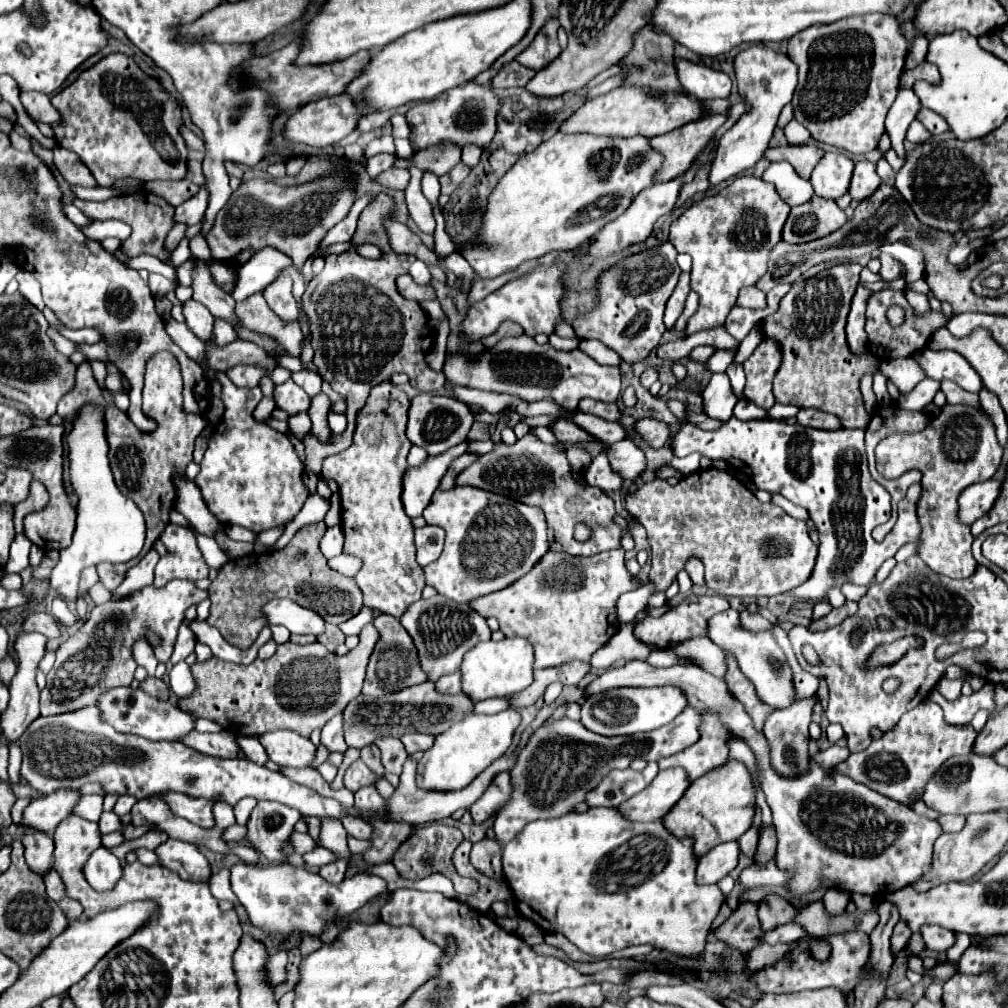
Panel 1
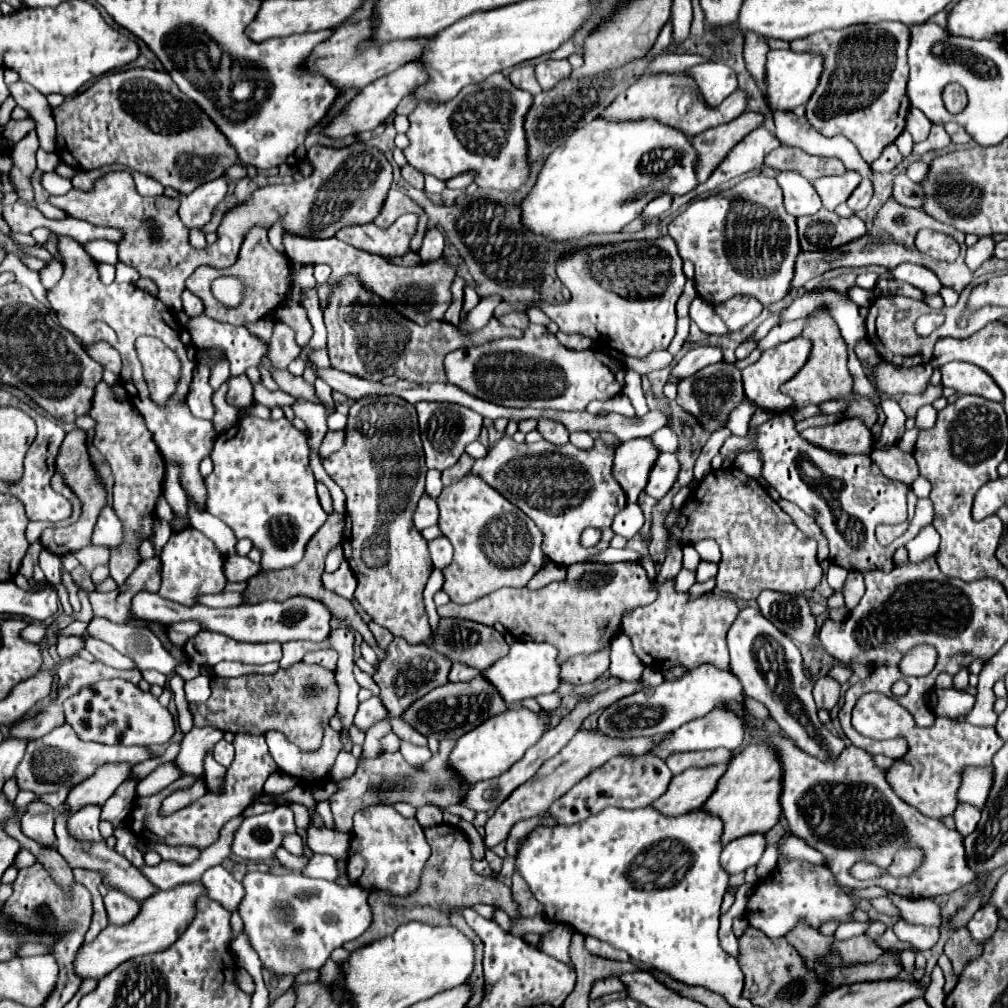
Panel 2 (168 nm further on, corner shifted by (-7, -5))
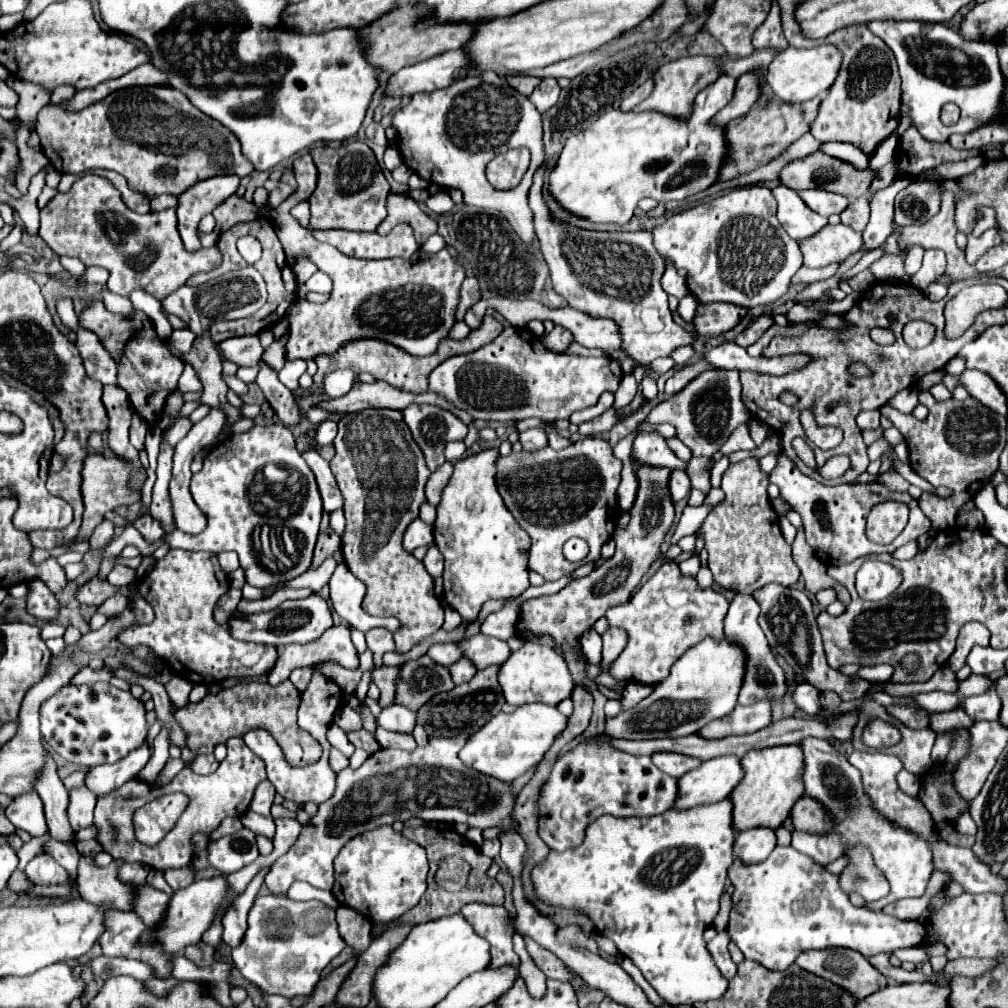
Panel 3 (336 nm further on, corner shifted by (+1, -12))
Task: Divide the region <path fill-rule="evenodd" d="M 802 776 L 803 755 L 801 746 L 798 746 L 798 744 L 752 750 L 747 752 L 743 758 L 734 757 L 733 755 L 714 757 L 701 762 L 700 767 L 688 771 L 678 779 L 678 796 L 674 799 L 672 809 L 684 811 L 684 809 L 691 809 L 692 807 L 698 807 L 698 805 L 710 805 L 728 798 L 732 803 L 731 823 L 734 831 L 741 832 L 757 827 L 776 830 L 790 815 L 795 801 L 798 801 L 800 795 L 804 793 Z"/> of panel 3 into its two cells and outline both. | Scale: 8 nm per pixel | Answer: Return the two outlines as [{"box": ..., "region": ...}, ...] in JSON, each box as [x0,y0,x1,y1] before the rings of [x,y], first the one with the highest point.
[{"box":[728,744,804,832],"region":[[[792,744],[752,750],[740,758],[740,764],[743,778],[728,796],[732,803],[732,828],[736,832],[757,827],[778,829],[804,793],[801,746]]]},{"box":[672,755,741,811],"region":[[[726,755],[703,761],[700,767],[678,779],[678,796],[672,809],[684,811],[726,799],[741,778],[739,757]]]}]

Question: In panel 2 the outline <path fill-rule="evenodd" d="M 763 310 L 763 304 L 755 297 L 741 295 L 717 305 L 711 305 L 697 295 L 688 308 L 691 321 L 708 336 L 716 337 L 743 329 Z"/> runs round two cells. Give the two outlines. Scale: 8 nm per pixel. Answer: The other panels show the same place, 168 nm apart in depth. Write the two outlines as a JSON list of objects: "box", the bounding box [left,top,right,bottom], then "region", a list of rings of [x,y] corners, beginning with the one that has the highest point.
[{"box":[688,295,729,337],"region":[[[697,295],[693,298],[688,312],[691,321],[695,322],[699,329],[708,336],[721,337],[729,334],[723,320],[712,311],[712,305],[703,300],[703,297]]]},{"box":[712,296,763,332],"region":[[[733,296],[721,304],[712,305],[712,311],[723,320],[729,332],[743,329],[763,310],[763,304],[753,296]]]}]

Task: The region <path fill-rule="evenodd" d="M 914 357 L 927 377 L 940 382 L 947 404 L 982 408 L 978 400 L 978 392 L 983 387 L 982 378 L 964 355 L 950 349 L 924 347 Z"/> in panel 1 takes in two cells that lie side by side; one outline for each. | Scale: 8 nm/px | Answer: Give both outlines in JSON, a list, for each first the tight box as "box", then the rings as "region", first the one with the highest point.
[{"box":[914,347,983,392],"region":[[[924,347],[914,357],[931,379],[938,382],[949,379],[970,392],[979,392],[983,387],[982,378],[961,353],[950,349],[933,350]]]},{"box":[940,379,982,408],"region":[[[942,379],[940,385],[941,390],[946,395],[947,404],[966,404],[971,407],[982,408],[978,400],[978,392],[970,392],[949,379]]]}]

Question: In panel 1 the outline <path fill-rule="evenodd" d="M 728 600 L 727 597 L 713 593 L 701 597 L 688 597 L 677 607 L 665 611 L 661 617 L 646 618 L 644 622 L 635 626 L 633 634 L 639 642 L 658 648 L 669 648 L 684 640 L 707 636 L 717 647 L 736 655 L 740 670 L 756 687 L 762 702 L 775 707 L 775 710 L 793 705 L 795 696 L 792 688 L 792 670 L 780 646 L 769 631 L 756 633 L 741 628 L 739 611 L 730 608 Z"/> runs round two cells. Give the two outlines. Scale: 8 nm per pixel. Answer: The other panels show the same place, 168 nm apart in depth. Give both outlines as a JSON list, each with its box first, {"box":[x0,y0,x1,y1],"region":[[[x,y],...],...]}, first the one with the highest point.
[{"box":[633,593,730,648],"region":[[[708,593],[701,597],[697,595],[688,597],[677,607],[670,609],[670,611],[665,611],[661,617],[656,619],[646,618],[644,622],[635,626],[633,634],[639,642],[655,645],[658,648],[669,648],[684,640],[707,636],[707,621],[717,613],[728,610],[730,608],[728,600],[729,598],[727,597],[713,593]]]},{"box":[706,608,795,710],"region":[[[732,608],[712,616],[706,624],[707,637],[722,650],[728,650],[737,657],[743,675],[750,679],[762,702],[782,710],[795,703],[792,688],[792,670],[776,640],[769,631],[751,632],[741,628],[739,611]]]}]

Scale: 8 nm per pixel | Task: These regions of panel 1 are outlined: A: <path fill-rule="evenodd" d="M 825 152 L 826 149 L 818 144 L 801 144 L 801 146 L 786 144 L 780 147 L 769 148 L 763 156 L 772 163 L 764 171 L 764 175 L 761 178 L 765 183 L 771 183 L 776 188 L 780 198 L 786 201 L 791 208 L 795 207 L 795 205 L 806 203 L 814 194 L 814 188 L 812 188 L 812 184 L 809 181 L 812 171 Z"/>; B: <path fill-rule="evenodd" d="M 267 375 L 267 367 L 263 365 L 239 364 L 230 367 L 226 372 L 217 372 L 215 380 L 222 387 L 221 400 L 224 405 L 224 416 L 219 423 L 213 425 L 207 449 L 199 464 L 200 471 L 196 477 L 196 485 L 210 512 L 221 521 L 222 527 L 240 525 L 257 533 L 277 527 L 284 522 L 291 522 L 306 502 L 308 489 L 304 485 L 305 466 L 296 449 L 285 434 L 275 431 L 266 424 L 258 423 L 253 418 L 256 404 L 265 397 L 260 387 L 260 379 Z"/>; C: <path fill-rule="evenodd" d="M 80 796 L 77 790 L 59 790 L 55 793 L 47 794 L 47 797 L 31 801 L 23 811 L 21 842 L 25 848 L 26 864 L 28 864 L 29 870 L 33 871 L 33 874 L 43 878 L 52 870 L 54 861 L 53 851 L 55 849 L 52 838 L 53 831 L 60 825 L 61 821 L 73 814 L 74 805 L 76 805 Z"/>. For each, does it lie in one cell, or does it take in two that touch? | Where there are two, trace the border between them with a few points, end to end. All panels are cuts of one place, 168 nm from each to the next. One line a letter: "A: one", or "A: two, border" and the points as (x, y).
A: two, border (772, 162), (785, 160), (801, 178), (808, 180)
B: two, border (226, 372), (225, 375), (237, 386), (257, 386)
C: two, border (23, 828), (30, 827), (51, 834)

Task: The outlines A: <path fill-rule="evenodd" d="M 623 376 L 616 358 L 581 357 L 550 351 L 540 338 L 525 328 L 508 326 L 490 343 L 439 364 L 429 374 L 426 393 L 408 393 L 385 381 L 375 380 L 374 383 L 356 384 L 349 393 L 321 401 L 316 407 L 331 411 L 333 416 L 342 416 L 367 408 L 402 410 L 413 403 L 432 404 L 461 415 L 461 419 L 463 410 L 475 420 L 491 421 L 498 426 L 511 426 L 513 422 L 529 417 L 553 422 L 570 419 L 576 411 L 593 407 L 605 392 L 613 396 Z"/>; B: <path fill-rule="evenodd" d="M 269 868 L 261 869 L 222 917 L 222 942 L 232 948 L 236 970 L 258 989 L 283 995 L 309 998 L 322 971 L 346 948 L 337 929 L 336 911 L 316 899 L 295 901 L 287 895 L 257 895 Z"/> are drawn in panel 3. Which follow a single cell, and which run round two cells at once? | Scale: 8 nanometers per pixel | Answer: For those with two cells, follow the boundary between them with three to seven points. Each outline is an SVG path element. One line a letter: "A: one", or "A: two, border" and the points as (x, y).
A: two, border (427, 390), (441, 395), (460, 410)
B: two, border (258, 896), (248, 910), (247, 926), (238, 944), (232, 948)

